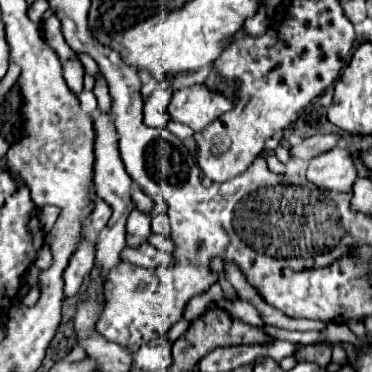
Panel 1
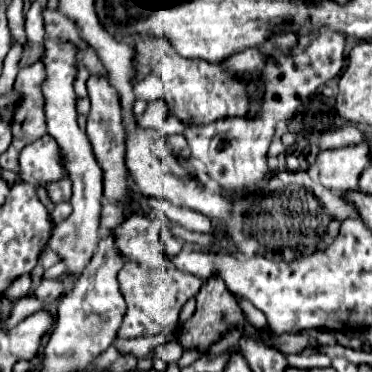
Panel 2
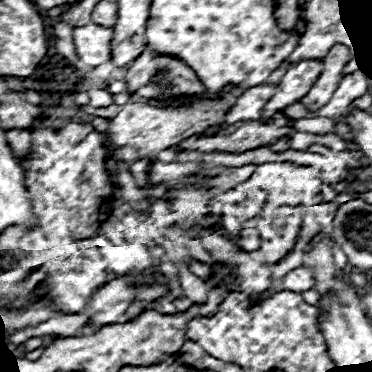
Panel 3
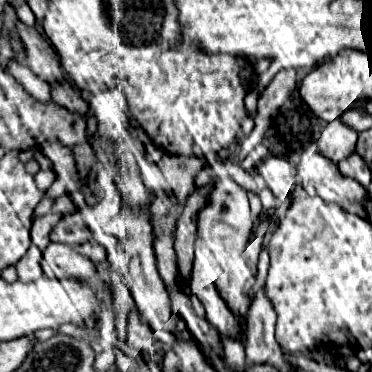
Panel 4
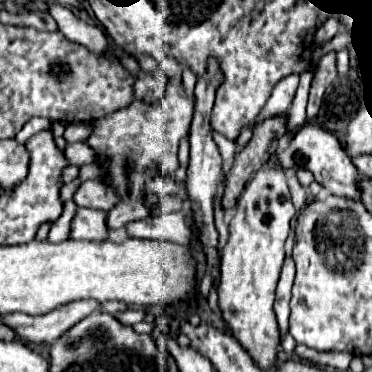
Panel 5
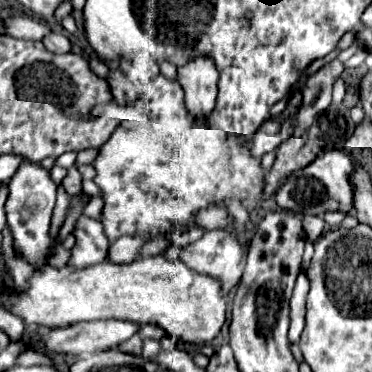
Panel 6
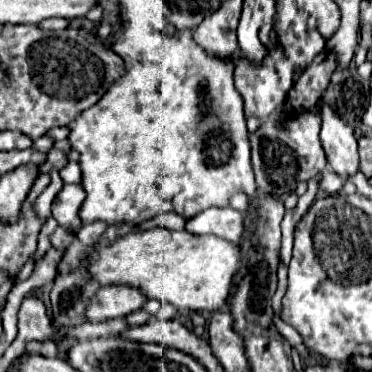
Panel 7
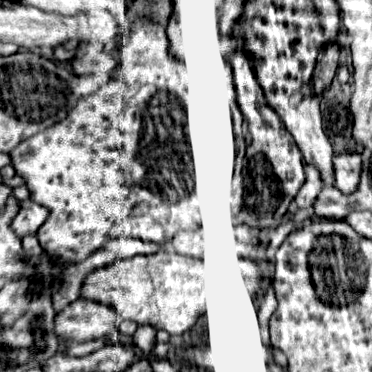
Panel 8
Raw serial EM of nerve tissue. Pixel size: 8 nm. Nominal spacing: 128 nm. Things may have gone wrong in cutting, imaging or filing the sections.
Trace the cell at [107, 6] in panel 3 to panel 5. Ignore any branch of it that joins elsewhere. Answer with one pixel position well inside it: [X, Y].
[371, 167]

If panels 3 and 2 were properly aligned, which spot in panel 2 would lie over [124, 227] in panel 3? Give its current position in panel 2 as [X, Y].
[164, 129]

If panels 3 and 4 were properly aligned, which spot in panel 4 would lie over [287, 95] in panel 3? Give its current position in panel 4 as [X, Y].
[226, 324]

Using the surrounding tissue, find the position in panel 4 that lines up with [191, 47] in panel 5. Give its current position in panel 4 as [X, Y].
[147, 73]

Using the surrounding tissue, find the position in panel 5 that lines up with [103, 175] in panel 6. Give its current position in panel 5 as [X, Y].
[86, 151]

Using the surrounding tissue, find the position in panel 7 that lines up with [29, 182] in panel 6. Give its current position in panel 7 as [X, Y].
[13, 161]

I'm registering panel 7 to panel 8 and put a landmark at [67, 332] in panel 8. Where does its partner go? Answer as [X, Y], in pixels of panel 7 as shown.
[120, 305]

